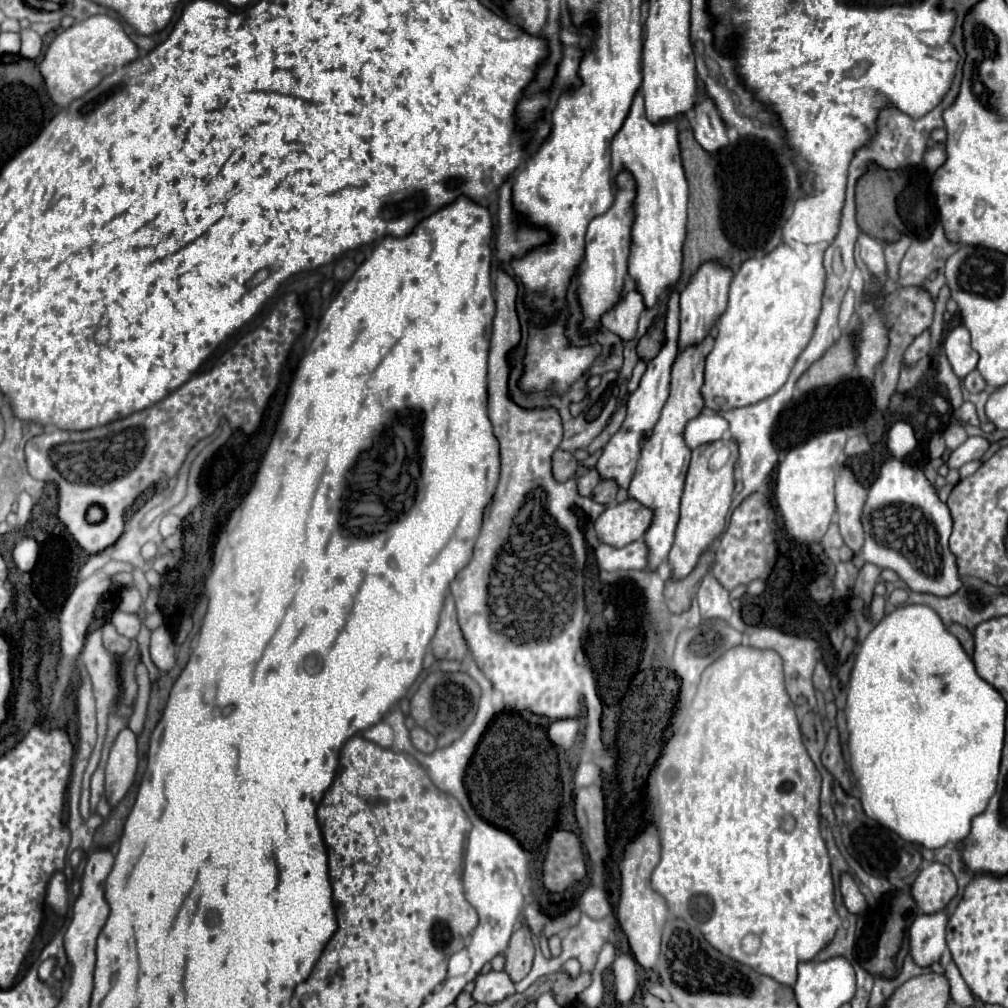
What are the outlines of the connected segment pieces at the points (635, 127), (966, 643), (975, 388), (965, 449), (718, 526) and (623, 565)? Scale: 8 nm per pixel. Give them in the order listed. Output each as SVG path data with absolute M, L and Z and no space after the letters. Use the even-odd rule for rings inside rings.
M640 90L632 100L622 128L612 138L612 172L616 174L622 168L628 168L638 184L628 272L636 278L644 304L654 306L656 300L680 278L682 244L686 238L688 184L682 170L678 130L674 122L658 122L658 126L654 126L654 122L646 118Z
M952 624L950 626L950 632L960 640L962 648L966 650L966 654L972 656L972 652L974 652L974 636L964 626L958 626L958 624Z
M972 370L972 372L964 378L964 388L966 388L968 392L976 394L976 392L982 392L982 390L986 388L986 382L984 382L984 378L980 376L978 370Z
M970 436L964 444L960 444L952 454L950 454L950 460L948 460L948 466L950 468L960 468L962 464L970 462L970 460L980 460L982 454L990 448L990 442L982 436Z
M718 440L712 444L704 444L692 452L692 462L686 474L686 486L680 506L680 522L676 528L674 546L668 554L668 564L672 568L672 578L686 578L694 566L698 564L700 556L712 546L712 542L718 538L718 534L724 530L726 516L732 502L734 492L734 464L738 458L738 446L734 440ZM726 448L730 452L728 460L720 468L710 466L710 458L716 450Z
M636 540L628 546L614 548L600 544L596 548L596 560L602 570L646 570L648 568L648 546L644 540Z

